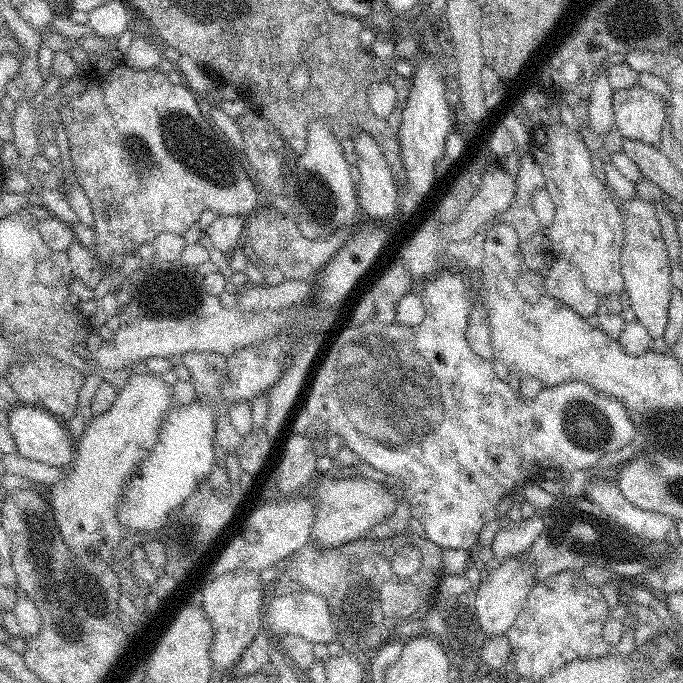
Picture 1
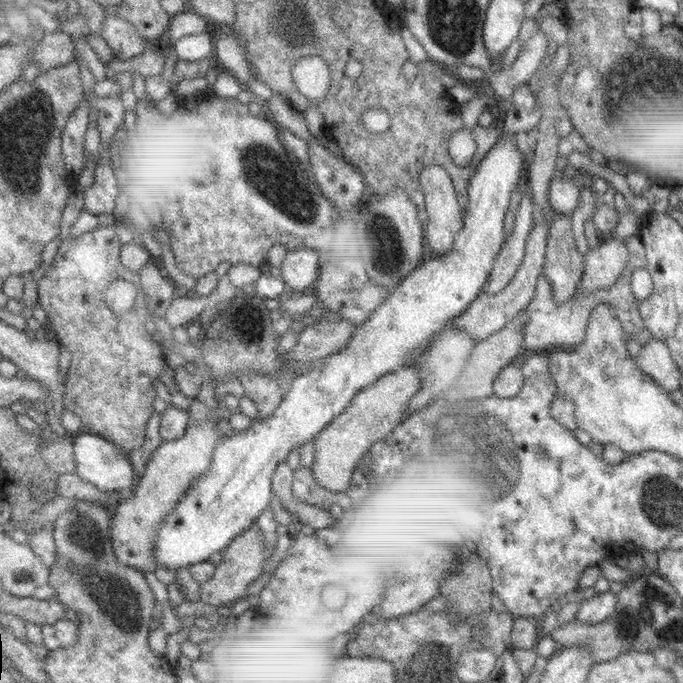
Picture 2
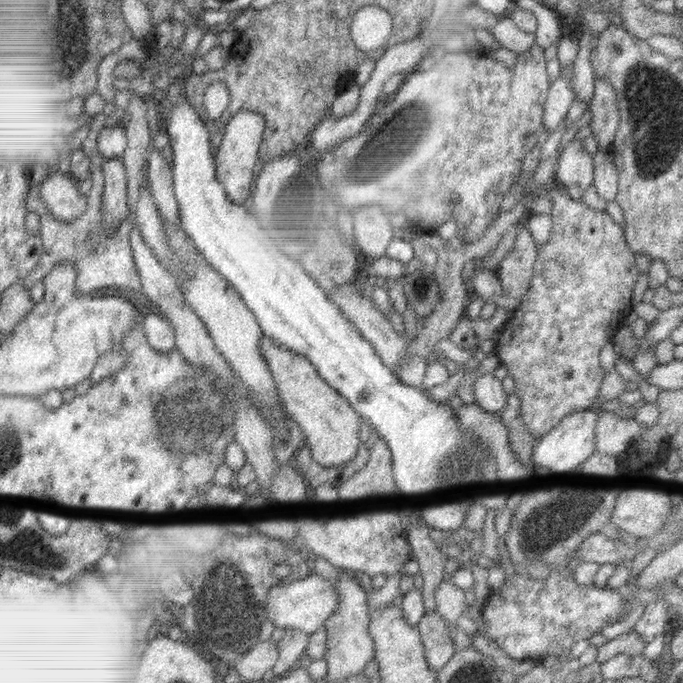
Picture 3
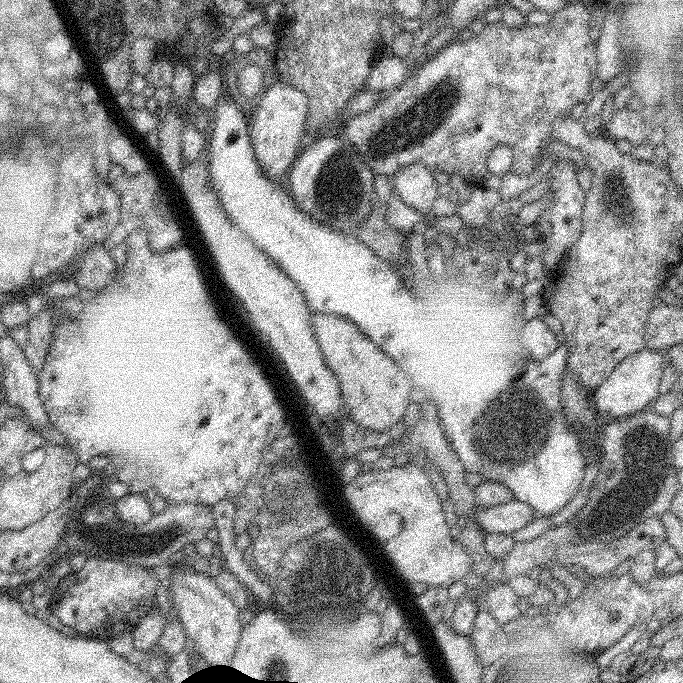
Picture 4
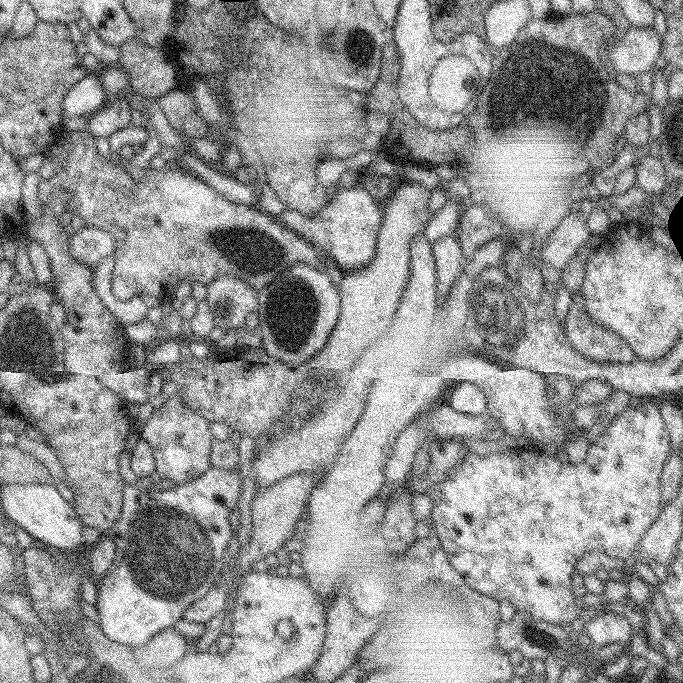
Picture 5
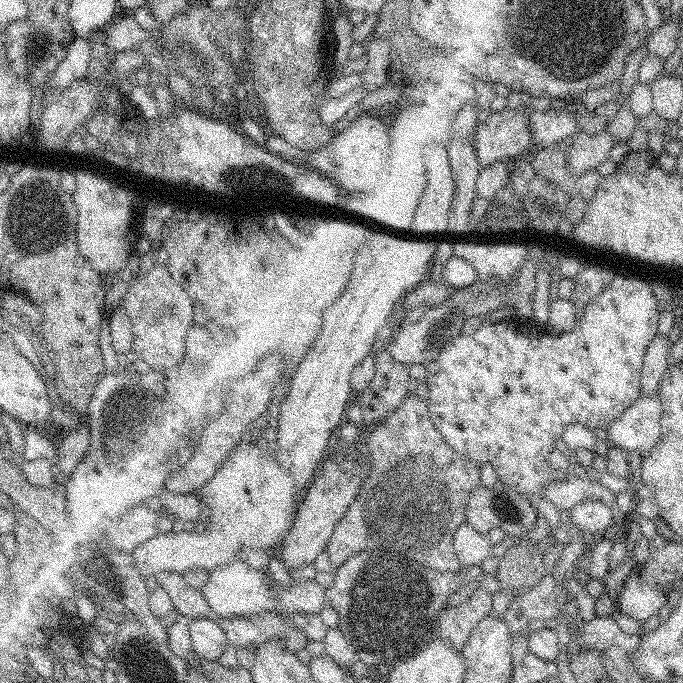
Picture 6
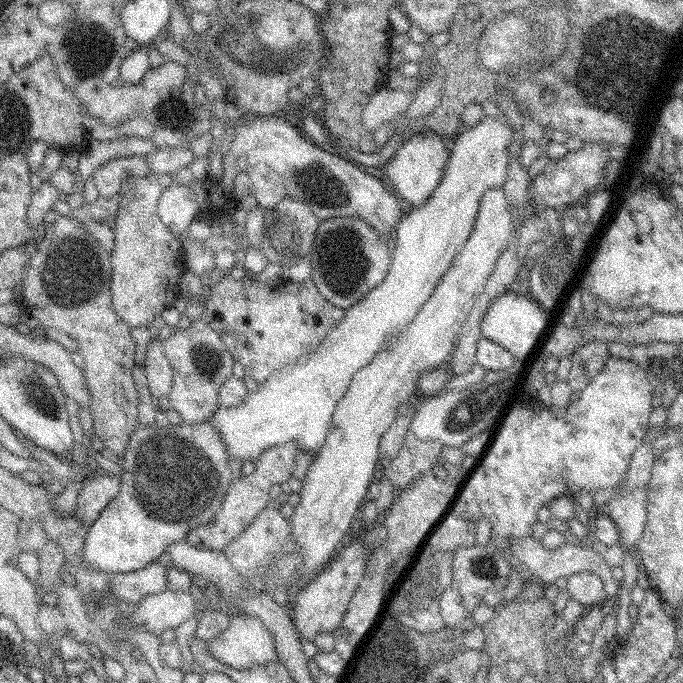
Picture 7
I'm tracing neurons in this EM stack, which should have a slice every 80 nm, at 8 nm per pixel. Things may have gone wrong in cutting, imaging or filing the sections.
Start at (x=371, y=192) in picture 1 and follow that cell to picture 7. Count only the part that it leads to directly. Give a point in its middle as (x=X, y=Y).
(x=416, y=171)

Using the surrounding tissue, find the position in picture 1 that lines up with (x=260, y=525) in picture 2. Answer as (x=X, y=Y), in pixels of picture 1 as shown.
(x=212, y=497)

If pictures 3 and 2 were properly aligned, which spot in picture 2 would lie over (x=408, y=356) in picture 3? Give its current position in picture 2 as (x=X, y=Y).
(x=258, y=386)

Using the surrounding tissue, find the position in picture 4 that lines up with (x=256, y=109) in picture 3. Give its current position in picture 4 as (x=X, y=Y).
(x=293, y=83)

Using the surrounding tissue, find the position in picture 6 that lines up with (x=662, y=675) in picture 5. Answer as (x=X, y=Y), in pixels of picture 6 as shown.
(x=642, y=562)

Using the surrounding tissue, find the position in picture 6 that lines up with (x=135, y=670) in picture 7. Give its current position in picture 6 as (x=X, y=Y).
(x=122, y=623)

